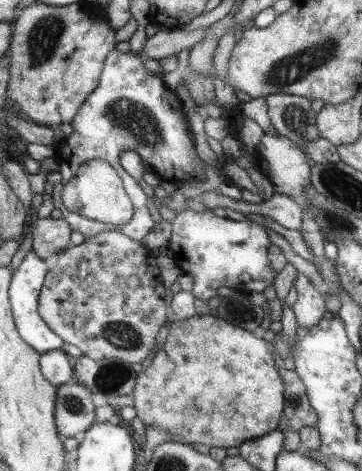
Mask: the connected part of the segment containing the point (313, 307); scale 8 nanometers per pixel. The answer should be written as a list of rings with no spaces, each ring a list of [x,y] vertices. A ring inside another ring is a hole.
[[[299,272],[293,281],[296,300],[291,306],[294,311],[296,325],[299,327],[311,327],[315,325],[325,313],[325,297],[313,289],[310,281]]]

